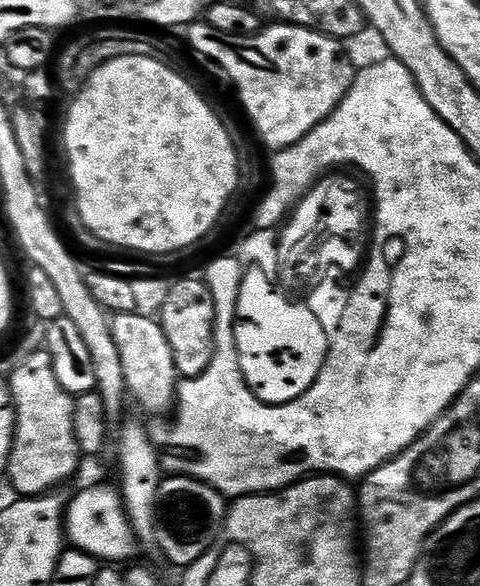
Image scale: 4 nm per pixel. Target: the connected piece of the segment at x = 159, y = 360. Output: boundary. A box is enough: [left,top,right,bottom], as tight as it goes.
[112,311,179,412]

